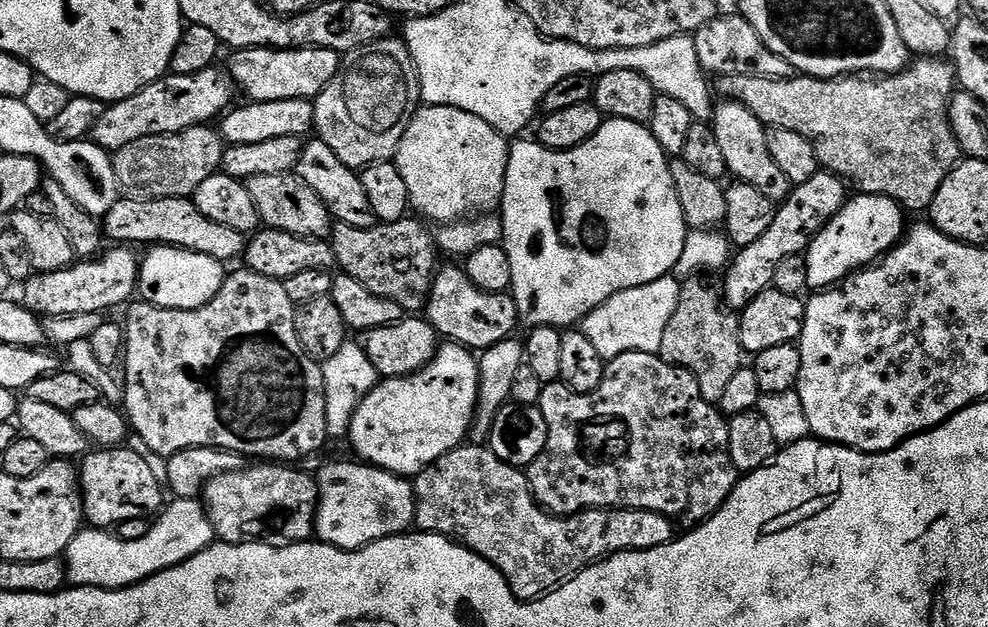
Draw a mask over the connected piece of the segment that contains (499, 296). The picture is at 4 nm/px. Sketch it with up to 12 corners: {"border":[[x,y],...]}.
{"border":[[441,267],[426,319],[445,341],[494,347],[518,325],[508,292]]}

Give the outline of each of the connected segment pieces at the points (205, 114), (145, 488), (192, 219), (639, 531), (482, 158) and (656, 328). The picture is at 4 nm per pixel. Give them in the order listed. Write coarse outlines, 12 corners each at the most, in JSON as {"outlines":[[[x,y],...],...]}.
{"outlines":[[[220,66],[165,74],[109,103],[90,139],[138,138],[211,125],[233,107]],[[131,446],[79,461],[84,519],[148,520],[165,489]],[[117,199],[102,217],[120,246],[167,246],[221,262],[245,233],[210,222],[195,199]],[[480,442],[415,477],[415,527],[537,599],[674,539],[661,512],[554,516]],[[423,105],[392,163],[436,224],[495,211],[507,137]],[[669,274],[611,296],[582,322],[605,362],[659,353],[680,301]]]}

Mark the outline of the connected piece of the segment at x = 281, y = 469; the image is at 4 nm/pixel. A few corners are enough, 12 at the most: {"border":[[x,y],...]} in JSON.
{"border":[[256,462],[210,478],[202,503],[225,544],[288,512],[289,544],[313,539],[317,477]]}

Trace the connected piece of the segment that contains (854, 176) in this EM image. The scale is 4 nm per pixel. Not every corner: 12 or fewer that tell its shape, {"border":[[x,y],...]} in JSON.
{"border":[[944,58],[829,80],[721,76],[823,171],[927,213],[962,159]]}

